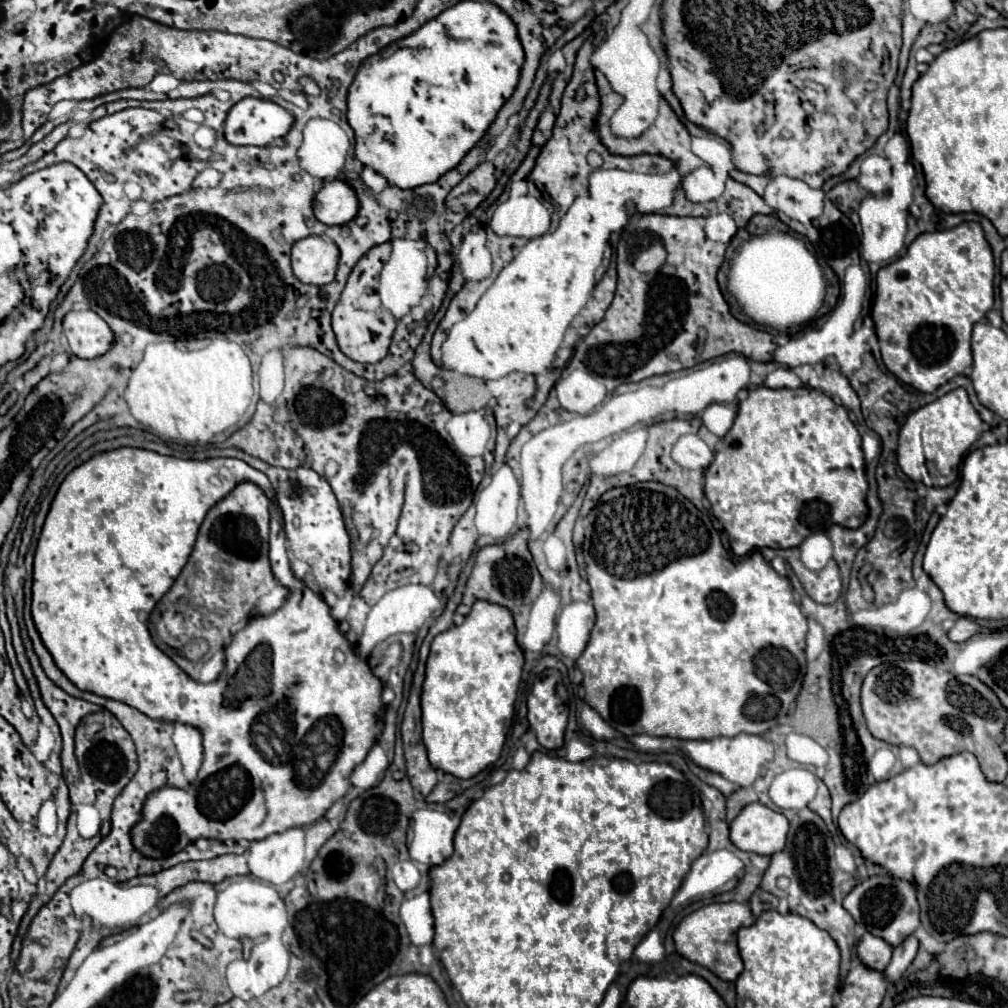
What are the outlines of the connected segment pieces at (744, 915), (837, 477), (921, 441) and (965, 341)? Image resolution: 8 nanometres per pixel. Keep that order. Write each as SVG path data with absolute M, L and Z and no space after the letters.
M710 903L700 907L698 911L686 915L680 925L674 931L674 945L676 951L686 957L688 961L694 961L706 969L710 969L716 977L724 981L736 981L738 975L742 973L742 959L738 955L736 943L736 931L744 925L752 925L754 915L748 907L748 903Z
M754 387L748 391L748 395L740 401L738 407L738 415L734 419L732 429L726 433L726 437L720 439L718 451L716 451L716 459L714 463L706 469L704 473L704 493L710 499L712 505L728 505L726 513L722 511L722 515L718 517L730 537L730 547L736 555L746 555L756 547L772 547L772 549L788 549L788 547L798 547L808 535L818 533L818 531L828 531L832 525L842 525L846 529L858 529L868 515L868 507L866 507L866 491L868 491L868 483L866 483L866 473L864 473L864 453L860 447L860 433L854 427L854 423L848 417L848 411L842 405L836 405L828 395L816 391L816 389L808 389L808 387L800 387L800 389L768 389L768 387Z
M954 389L907 417L898 435L897 464L914 481L922 481L927 487L946 487L958 479L966 453L987 429L966 391Z
M966 221L954 229L922 233L912 241L906 255L882 267L876 275L876 299L871 316L880 341L886 369L902 383L922 393L934 393L940 385L972 367L970 333L976 321L984 319L994 303L994 257L980 223Z

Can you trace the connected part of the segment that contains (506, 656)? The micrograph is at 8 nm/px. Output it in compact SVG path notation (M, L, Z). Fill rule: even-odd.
M478 599L460 627L434 637L422 685L424 745L434 769L470 779L500 757L524 667L510 611Z

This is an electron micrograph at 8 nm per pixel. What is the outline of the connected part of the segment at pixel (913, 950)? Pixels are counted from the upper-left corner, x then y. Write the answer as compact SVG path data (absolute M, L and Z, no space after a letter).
M912 935L908 937L902 945L894 947L894 953L892 953L892 959L888 963L888 967L884 969L884 977L888 983L894 983L902 977L902 973L908 969L908 965L912 963L912 959L916 957L918 953L918 939Z

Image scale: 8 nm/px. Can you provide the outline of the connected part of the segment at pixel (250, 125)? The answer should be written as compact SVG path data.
M244 97L236 103L224 127L226 141L234 145L270 145L276 137L284 137L294 125L294 115L270 99Z

